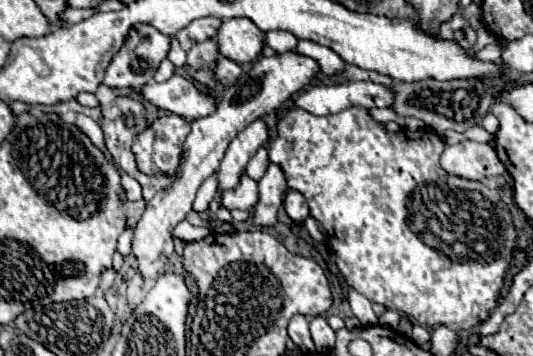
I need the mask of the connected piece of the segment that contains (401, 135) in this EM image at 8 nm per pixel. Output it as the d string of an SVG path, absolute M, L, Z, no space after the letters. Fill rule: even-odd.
M293 107L279 121L279 137L269 147L269 159L273 163L285 165L285 177L287 177L289 187L301 191L305 195L305 199L309 201L309 211L325 229L329 247L335 251L335 255L339 251L339 271L351 287L355 287L371 303L381 303L387 309L401 311L409 319L419 321L421 325L433 325L433 327L445 325L445 327L457 331L457 329L471 329L471 327L479 325L481 321L489 319L489 313L495 309L495 303L499 301L499 291L503 285L505 271L509 269L509 259L513 257L515 227L513 227L511 213L509 213L507 205L501 201L497 189L491 189L491 187L477 183L477 181L449 177L449 173L445 173L439 167L439 157L441 157L443 149L445 149L445 145L443 145L441 137L437 137L435 133L407 131L407 129L389 133L381 123L377 123L369 117L367 109L361 109L361 107L349 107L337 115L327 115L327 117L317 117L317 115L305 113L305 109Z

